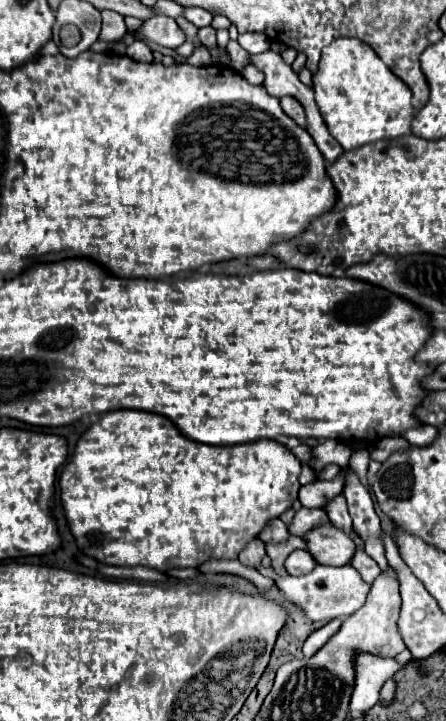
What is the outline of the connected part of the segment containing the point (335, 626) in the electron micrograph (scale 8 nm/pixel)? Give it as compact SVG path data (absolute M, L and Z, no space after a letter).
M335 618L335 620L331 620L331 622L327 622L325 626L321 626L319 630L315 630L315 632L305 640L305 644L303 644L303 656L305 656L305 658L311 658L313 652L317 652L339 628L341 628L341 620Z

